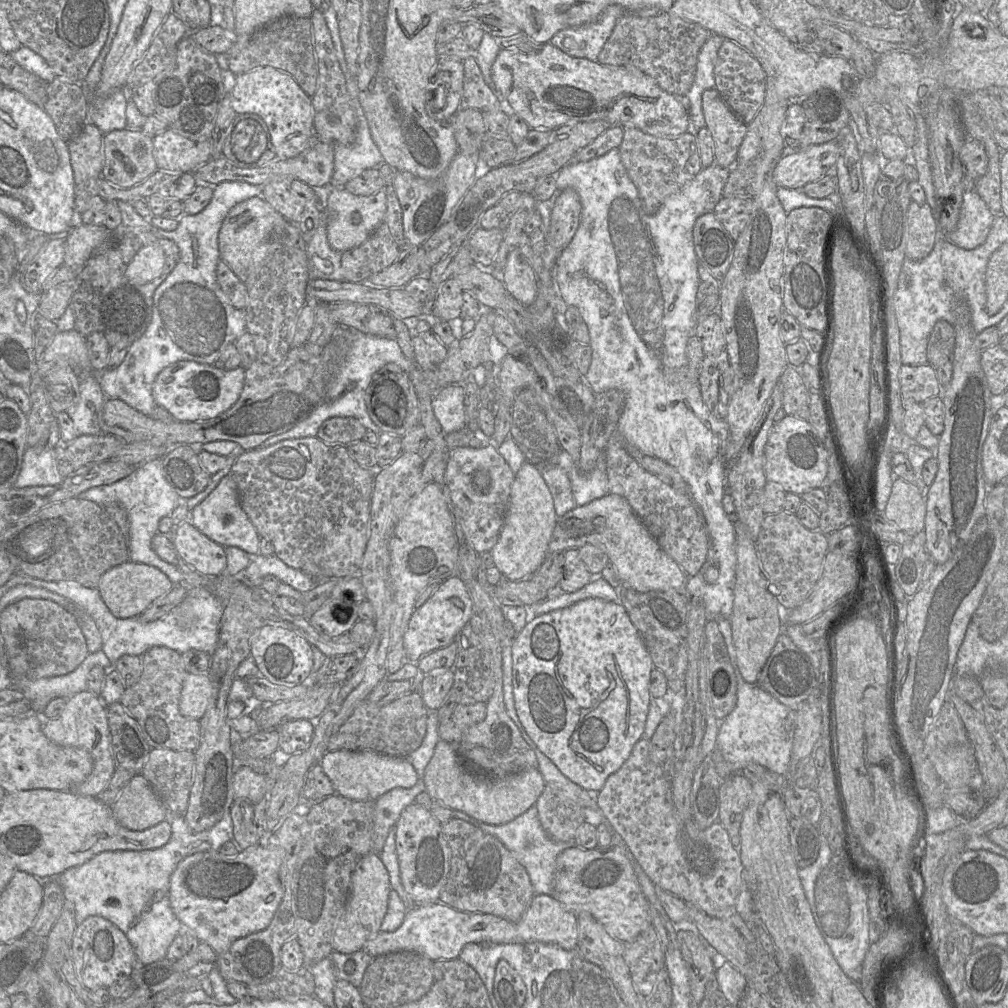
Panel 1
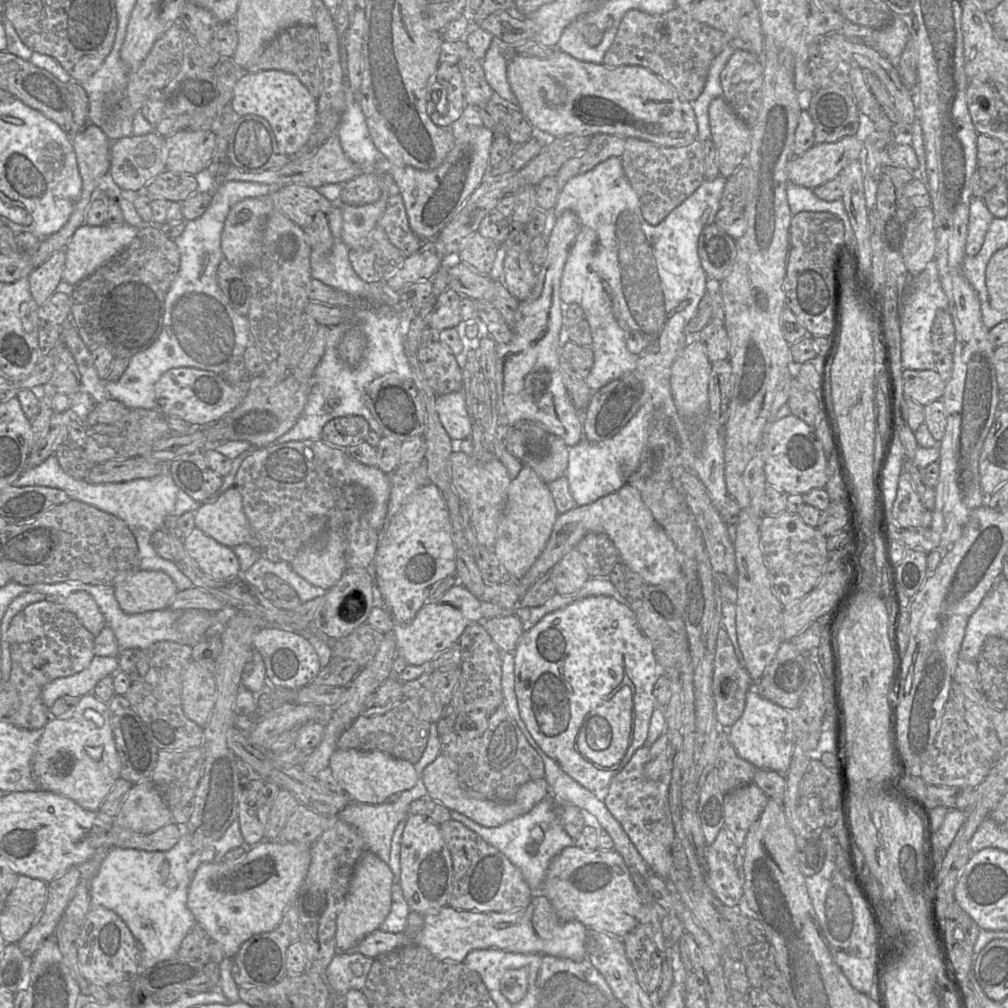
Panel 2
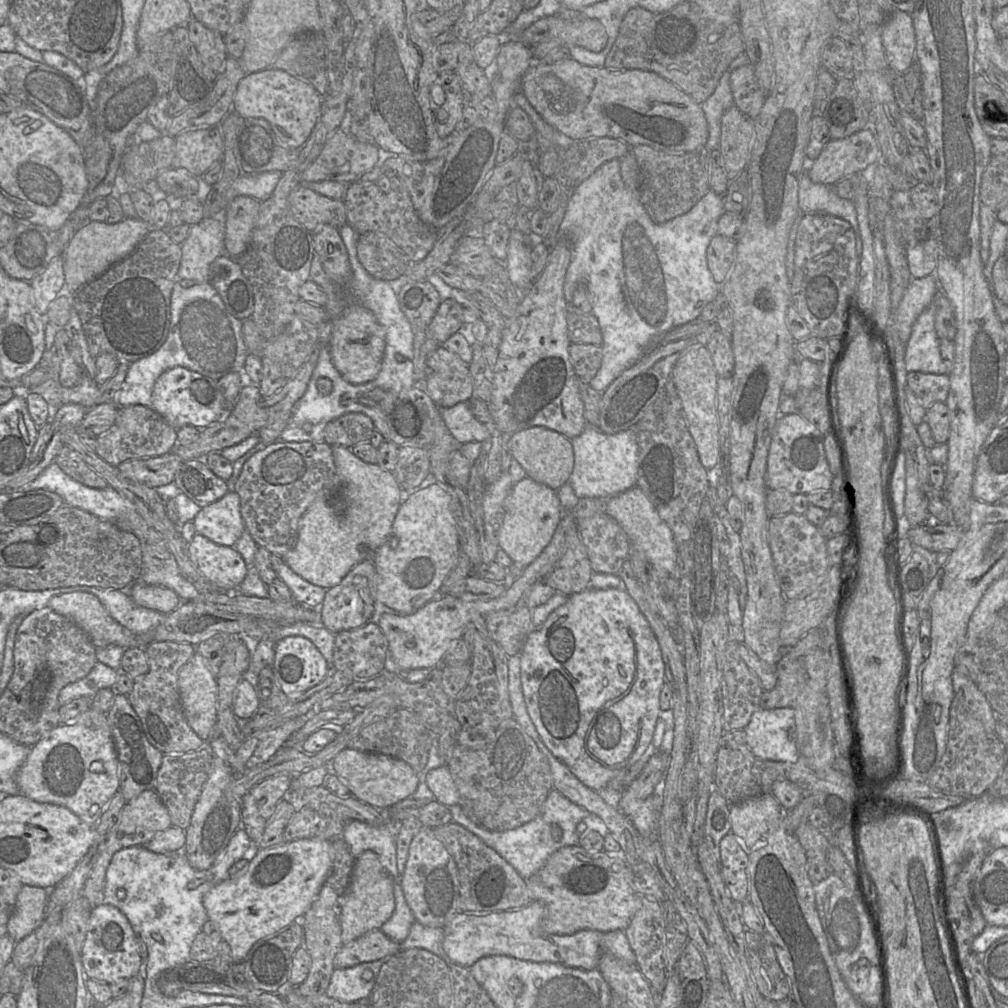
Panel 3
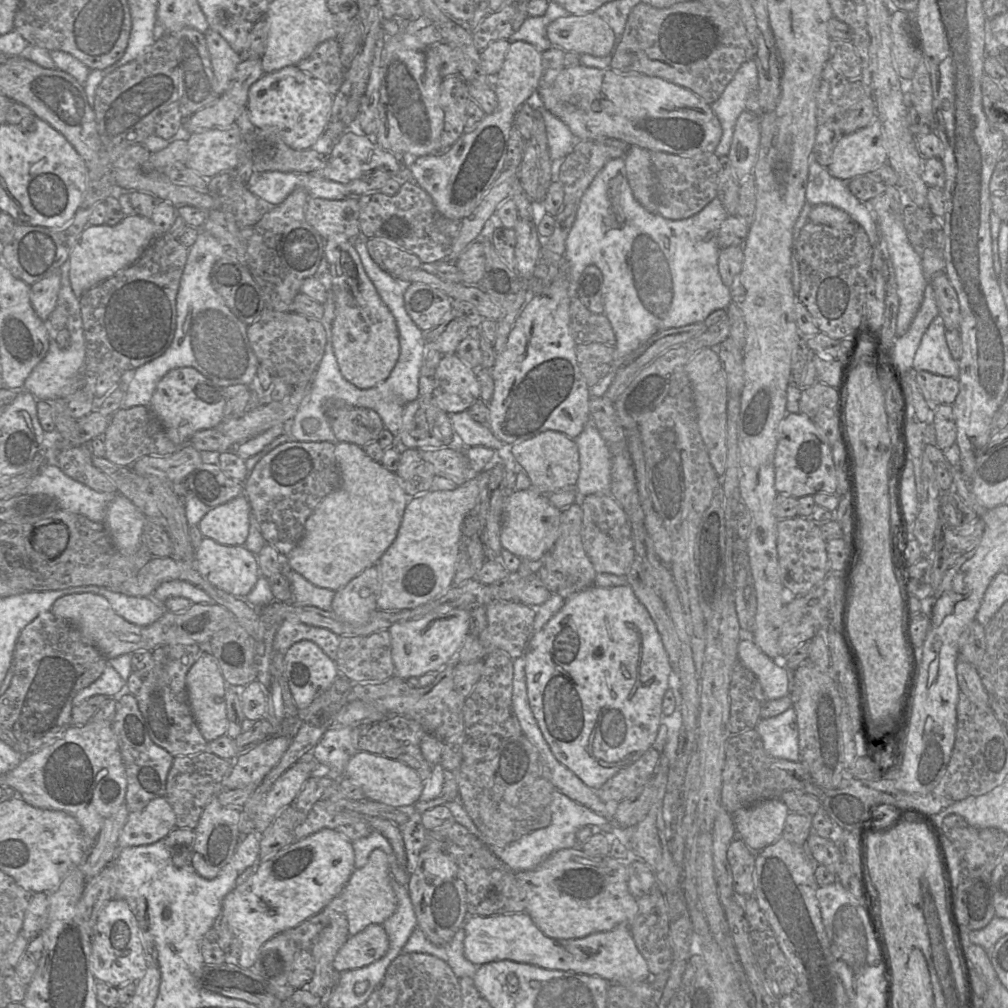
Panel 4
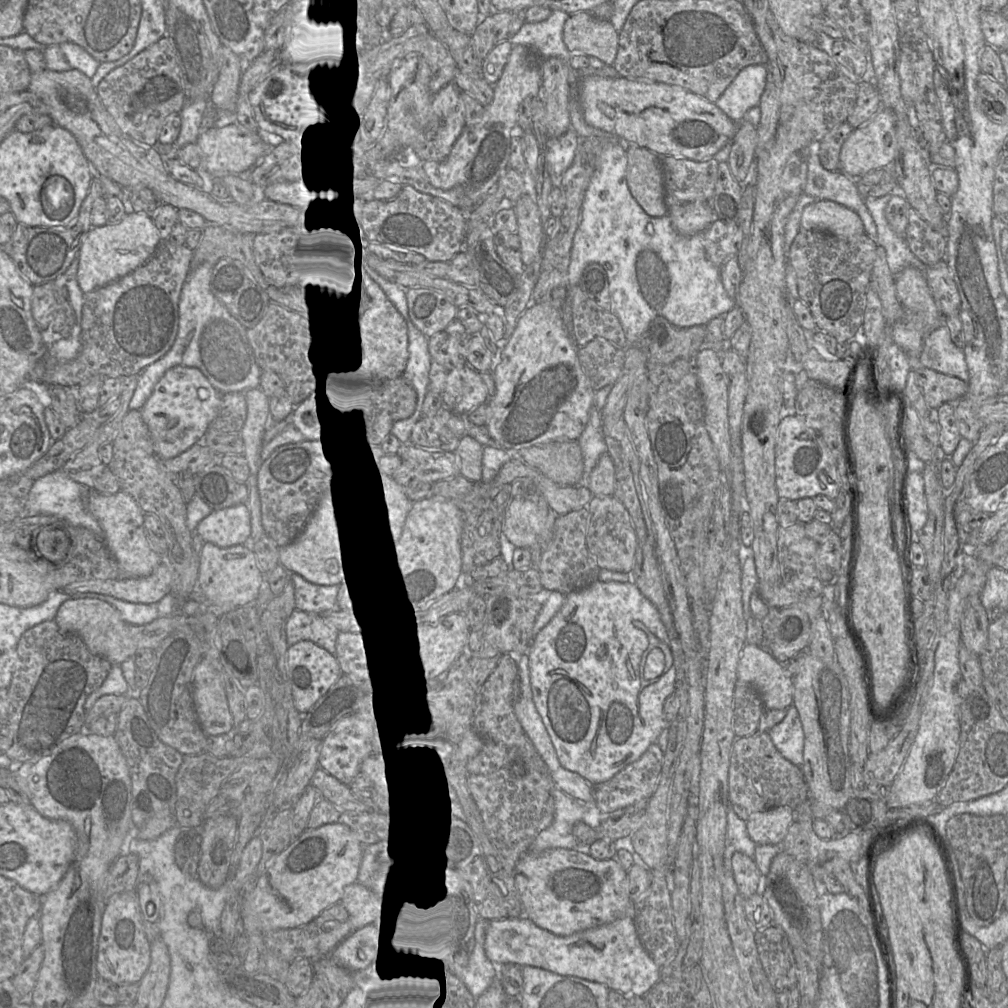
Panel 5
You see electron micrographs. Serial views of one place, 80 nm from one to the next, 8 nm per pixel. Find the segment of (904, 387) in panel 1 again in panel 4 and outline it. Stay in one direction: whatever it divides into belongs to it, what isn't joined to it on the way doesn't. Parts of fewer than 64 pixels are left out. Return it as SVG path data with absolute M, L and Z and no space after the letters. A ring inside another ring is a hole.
M916 371L916 383L929 409L940 404L952 404L959 393L957 378L936 375L928 371Z

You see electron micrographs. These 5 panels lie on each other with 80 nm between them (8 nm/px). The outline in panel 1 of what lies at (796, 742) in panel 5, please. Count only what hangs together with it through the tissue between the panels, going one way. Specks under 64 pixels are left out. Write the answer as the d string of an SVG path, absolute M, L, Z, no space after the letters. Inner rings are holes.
M734 669L738 688L734 710L720 721L716 749L723 758L740 772L751 762L755 762L772 773L788 777L797 712L780 703L757 684L749 684L740 672Z

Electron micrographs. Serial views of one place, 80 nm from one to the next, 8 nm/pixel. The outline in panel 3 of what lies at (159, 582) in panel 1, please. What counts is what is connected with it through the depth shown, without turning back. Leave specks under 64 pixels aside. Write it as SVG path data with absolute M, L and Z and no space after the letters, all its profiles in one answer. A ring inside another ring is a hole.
M140 581L132 584L128 592L138 606L155 610L164 615L177 609L182 603L173 590L163 586L146 585Z

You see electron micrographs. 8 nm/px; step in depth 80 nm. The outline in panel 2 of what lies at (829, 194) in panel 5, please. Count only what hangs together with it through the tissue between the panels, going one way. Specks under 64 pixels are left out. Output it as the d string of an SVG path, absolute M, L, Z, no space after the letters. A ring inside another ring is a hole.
M788 183L787 200L792 215L799 212L829 212L836 215L844 224L849 222L843 202L841 200L825 201L818 198L813 189Z

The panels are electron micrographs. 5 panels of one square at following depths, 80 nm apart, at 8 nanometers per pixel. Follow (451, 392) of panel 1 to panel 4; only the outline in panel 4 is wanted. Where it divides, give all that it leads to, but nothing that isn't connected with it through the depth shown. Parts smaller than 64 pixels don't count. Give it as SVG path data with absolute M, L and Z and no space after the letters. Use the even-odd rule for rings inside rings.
M467 411L450 414L450 420L463 446L483 446L498 451L504 445L493 435L488 425L477 423Z

